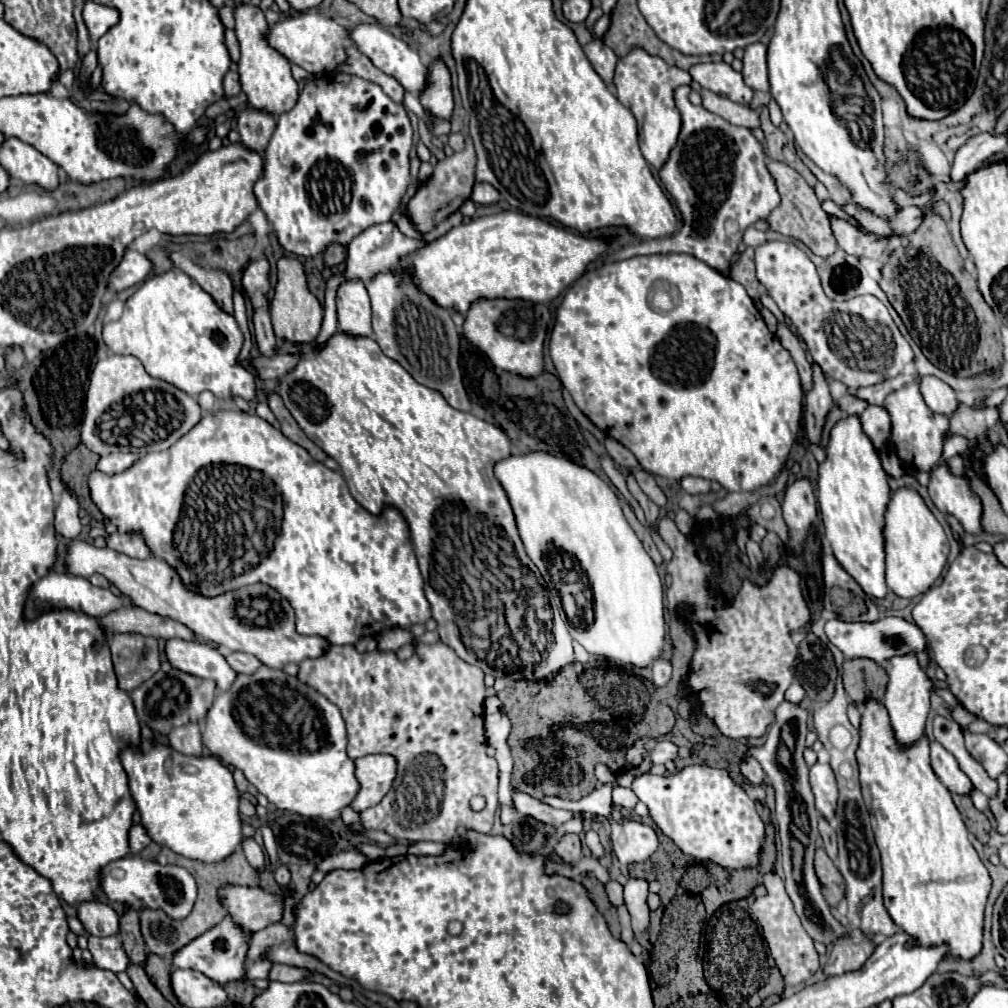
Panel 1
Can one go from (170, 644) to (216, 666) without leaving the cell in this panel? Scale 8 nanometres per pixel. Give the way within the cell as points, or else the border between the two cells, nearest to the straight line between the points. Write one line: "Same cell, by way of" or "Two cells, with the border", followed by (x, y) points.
Same cell, by way of (196, 649)

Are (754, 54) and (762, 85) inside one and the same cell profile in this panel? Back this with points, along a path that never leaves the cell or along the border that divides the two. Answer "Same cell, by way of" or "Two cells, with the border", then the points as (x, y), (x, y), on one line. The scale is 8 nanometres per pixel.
Same cell, by way of (760, 70)

